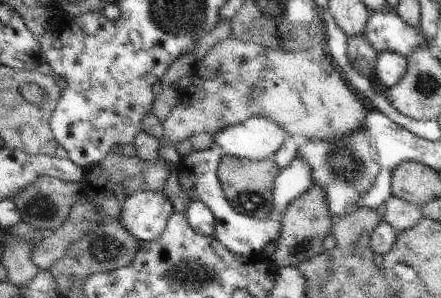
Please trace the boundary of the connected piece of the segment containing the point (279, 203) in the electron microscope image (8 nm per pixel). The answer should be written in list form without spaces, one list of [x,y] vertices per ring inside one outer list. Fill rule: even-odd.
[[[297,155],[274,181],[273,209],[269,217],[281,221],[287,205],[296,197],[301,197],[312,185],[313,169],[301,159],[301,155]]]

